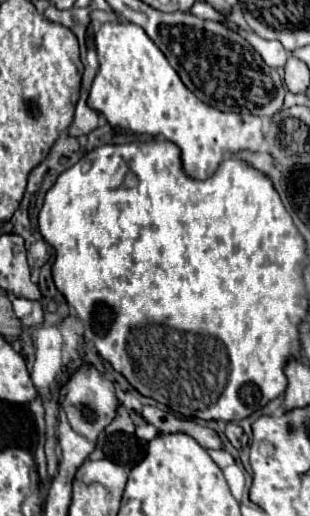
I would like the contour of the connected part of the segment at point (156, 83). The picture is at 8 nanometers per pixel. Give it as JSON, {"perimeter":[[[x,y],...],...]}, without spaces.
{"perimeter":[[[103,23],[95,33],[99,71],[91,85],[87,105],[105,115],[109,125],[121,133],[161,135],[181,151],[187,177],[203,181],[215,173],[225,157],[239,151],[257,153],[265,141],[263,119],[255,115],[223,113],[201,103],[179,79],[165,55],[133,23]]]}

